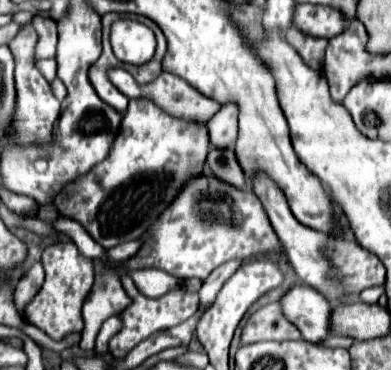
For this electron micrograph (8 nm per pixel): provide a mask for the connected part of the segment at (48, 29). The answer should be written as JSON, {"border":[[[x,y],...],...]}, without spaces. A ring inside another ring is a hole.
{"border":[[[34,16],[32,26],[36,28],[38,36],[42,38],[42,58],[54,58],[56,56],[56,40],[58,40],[56,22],[46,20],[42,16]]]}

